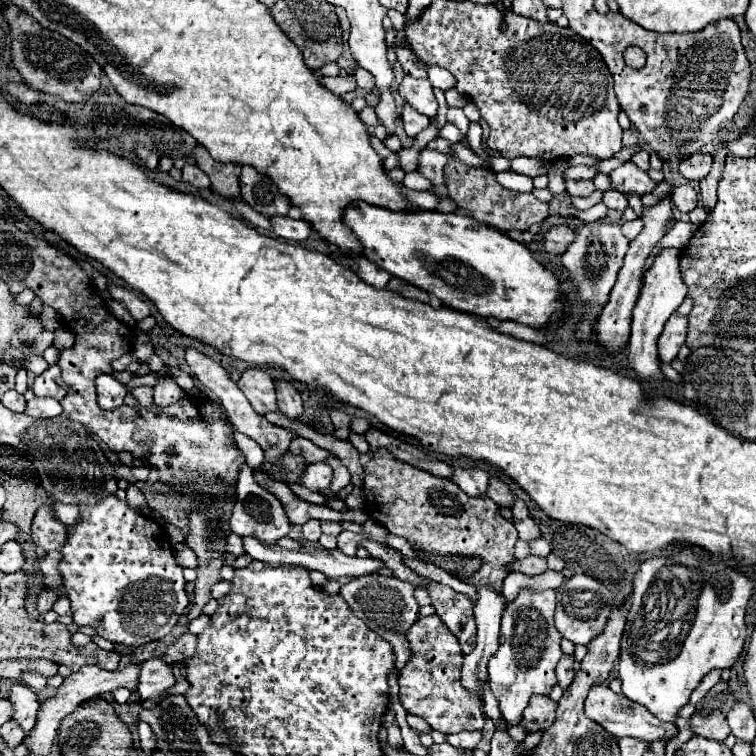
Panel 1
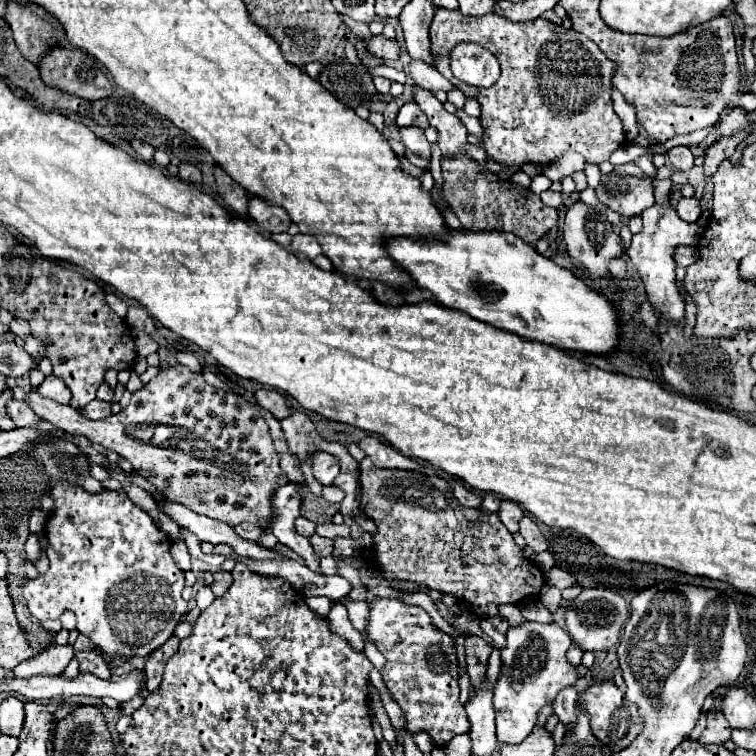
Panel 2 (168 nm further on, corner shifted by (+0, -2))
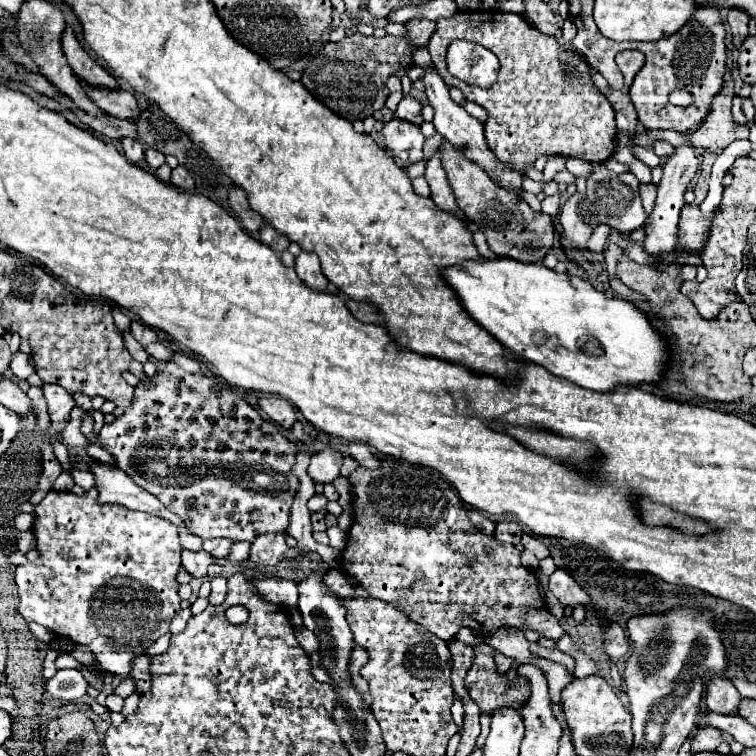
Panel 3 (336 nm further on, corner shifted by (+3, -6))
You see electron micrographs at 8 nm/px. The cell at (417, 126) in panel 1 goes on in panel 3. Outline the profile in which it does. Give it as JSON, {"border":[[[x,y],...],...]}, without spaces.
{"border":[[[404,95],[404,99],[398,103],[396,117],[404,119],[408,123],[414,123],[414,125],[422,125],[424,123],[424,119],[422,119],[422,103],[416,101],[410,95]]]}

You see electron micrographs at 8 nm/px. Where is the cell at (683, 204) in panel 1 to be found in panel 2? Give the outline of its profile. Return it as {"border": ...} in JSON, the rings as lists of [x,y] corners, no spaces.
{"border":[[[691,197],[691,199],[679,199],[679,203],[677,203],[677,213],[679,213],[679,217],[683,219],[683,221],[687,221],[687,223],[695,223],[699,217],[701,217],[701,207],[699,207],[699,201],[695,199],[695,197]]]}

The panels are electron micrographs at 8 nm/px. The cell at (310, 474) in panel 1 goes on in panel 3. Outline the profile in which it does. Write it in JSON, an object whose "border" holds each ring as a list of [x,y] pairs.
{"border":[[[324,449],[312,455],[308,465],[308,475],[316,483],[332,483],[336,477],[340,477],[340,465],[342,465],[342,453],[334,449]]]}

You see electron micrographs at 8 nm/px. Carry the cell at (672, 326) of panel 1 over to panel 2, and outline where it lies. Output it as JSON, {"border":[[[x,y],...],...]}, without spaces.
{"border":[[[671,199],[665,205],[653,205],[647,211],[643,211],[641,215],[643,219],[643,231],[633,235],[633,243],[629,247],[627,257],[631,259],[631,263],[639,269],[645,289],[647,289],[647,297],[649,297],[649,305],[653,307],[657,317],[669,317],[669,319],[683,319],[685,317],[685,305],[683,305],[683,297],[679,295],[679,289],[675,285],[675,249],[687,243],[697,243],[701,237],[701,229],[697,223],[687,223],[683,221]]]}

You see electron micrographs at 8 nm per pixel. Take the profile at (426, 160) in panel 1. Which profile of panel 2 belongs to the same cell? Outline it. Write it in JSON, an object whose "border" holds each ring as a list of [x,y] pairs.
{"border":[[[401,127],[399,133],[401,133],[403,145],[405,145],[411,153],[415,153],[417,157],[423,157],[423,159],[429,159],[429,157],[431,157],[429,141],[425,139],[423,129],[419,129],[419,127]]]}

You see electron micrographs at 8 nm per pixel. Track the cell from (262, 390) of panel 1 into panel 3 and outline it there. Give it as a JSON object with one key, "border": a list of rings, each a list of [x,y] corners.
{"border":[[[262,397],[258,401],[260,409],[266,413],[266,417],[278,425],[282,425],[284,429],[290,429],[296,421],[296,413],[294,413],[294,407],[282,399],[282,397]]]}

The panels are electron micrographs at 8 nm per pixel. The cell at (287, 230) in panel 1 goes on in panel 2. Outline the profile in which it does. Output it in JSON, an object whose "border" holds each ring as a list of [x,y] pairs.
{"border":[[[301,233],[293,237],[289,251],[295,255],[301,255],[301,257],[307,257],[307,259],[315,259],[317,255],[321,255],[321,247],[319,247],[317,239],[311,235],[301,235]]]}

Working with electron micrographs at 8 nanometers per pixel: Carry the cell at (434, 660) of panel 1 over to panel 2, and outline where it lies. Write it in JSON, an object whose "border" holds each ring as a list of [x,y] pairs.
{"border":[[[375,597],[369,601],[367,633],[375,647],[385,655],[387,663],[381,669],[383,683],[391,697],[399,703],[405,719],[405,731],[429,733],[435,747],[445,747],[455,735],[467,733],[467,713],[459,703],[459,685],[449,673],[441,673],[441,659],[429,653],[437,645],[437,635],[445,635],[435,629],[425,609],[407,605],[391,597]]]}

